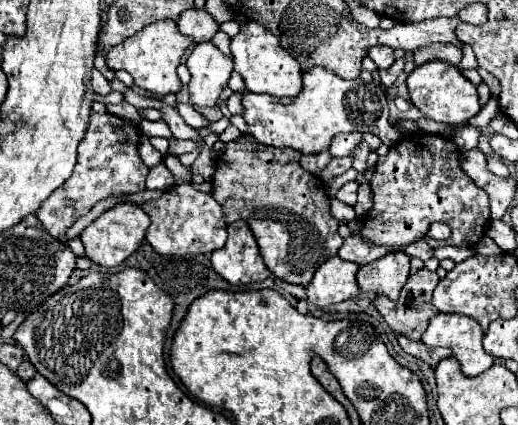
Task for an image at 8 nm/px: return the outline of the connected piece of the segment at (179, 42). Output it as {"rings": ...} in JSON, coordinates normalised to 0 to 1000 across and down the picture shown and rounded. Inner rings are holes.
{"rings":[[[324,45],[324,49],[301,49],[286,64],[278,64],[274,73],[266,73],[263,82],[247,87],[239,101],[216,111],[208,120],[205,134],[205,153],[212,162],[239,162],[259,181],[259,195],[282,214],[297,214],[309,224],[320,219],[344,219],[351,195],[347,181],[340,172],[340,158],[347,153],[347,139],[359,120],[359,111],[367,111],[375,101],[371,87],[351,82],[344,73],[340,49]]]}

